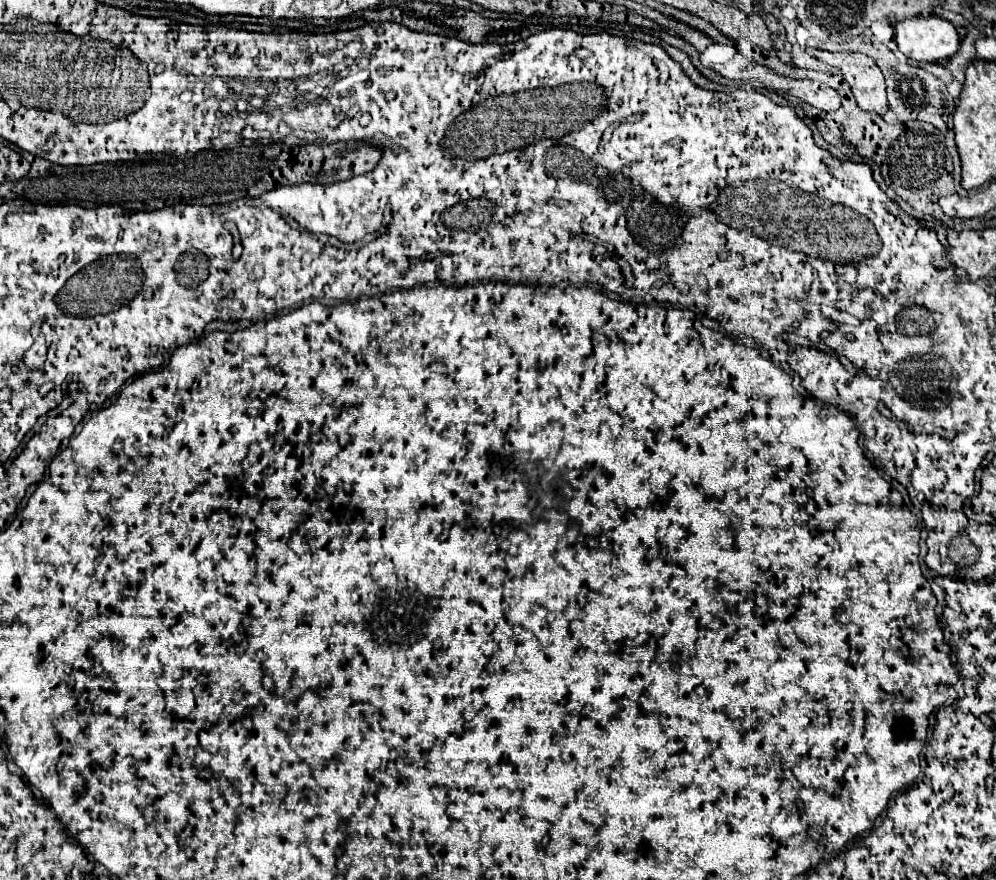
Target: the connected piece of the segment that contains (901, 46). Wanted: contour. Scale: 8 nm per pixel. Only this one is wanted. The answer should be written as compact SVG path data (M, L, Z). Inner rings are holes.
M908 18L896 26L898 50L918 62L948 60L960 50L960 36L956 26L944 18Z

